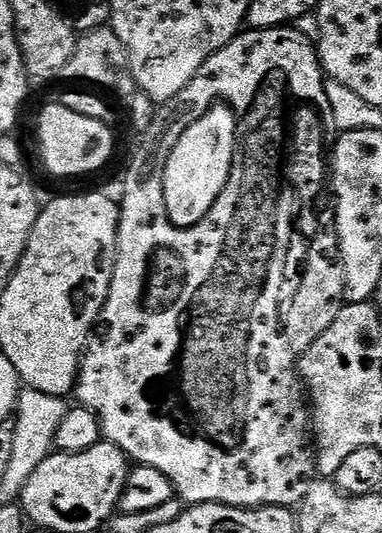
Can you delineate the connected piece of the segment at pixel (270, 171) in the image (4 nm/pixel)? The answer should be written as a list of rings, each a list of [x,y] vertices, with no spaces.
[[[293,25],[277,26],[271,30],[252,30],[247,29],[245,32],[240,32],[236,37],[229,42],[224,48],[220,48],[220,52],[216,52],[212,56],[208,56],[208,60],[204,60],[204,64],[200,68],[200,72],[196,72],[198,77],[198,86],[194,86],[194,119],[200,120],[209,109],[218,103],[227,103],[235,116],[235,150],[232,156],[231,172],[228,176],[227,183],[224,184],[223,190],[219,194],[219,198],[212,204],[212,208],[208,211],[199,223],[192,227],[176,227],[169,222],[168,212],[165,210],[164,196],[162,195],[162,158],[158,158],[158,146],[170,146],[170,122],[162,122],[163,118],[158,118],[158,122],[152,120],[152,124],[141,135],[142,143],[134,150],[134,159],[130,162],[130,167],[126,170],[126,179],[122,182],[122,198],[120,197],[120,209],[118,212],[118,247],[116,248],[116,260],[114,261],[114,271],[112,272],[112,288],[108,292],[108,300],[102,309],[102,316],[97,326],[94,327],[94,332],[90,339],[86,342],[86,351],[82,354],[82,367],[78,369],[78,385],[75,386],[73,397],[76,399],[77,405],[86,406],[96,415],[98,423],[102,426],[102,436],[105,441],[116,444],[116,448],[124,451],[131,463],[147,466],[148,468],[156,468],[160,472],[164,472],[164,476],[168,476],[168,480],[174,486],[174,493],[179,499],[183,498],[186,504],[199,506],[200,504],[208,504],[215,502],[216,504],[224,504],[225,506],[245,506],[253,508],[256,506],[285,506],[287,508],[297,507],[299,502],[304,500],[304,496],[308,492],[308,488],[316,480],[316,447],[312,441],[312,414],[308,409],[308,394],[304,389],[303,383],[300,381],[299,363],[302,361],[302,356],[296,356],[293,359],[293,354],[290,352],[292,348],[288,348],[286,338],[278,338],[276,332],[276,318],[278,318],[278,302],[276,301],[280,288],[282,286],[292,286],[290,278],[283,278],[283,261],[288,245],[289,222],[294,210],[294,193],[291,186],[286,180],[284,173],[284,163],[286,161],[286,148],[288,139],[286,139],[286,125],[289,124],[290,118],[300,118],[304,114],[312,118],[322,118],[322,122],[327,128],[333,127],[332,120],[332,104],[328,104],[328,96],[326,95],[327,79],[322,72],[322,65],[318,63],[318,51],[315,43],[312,41],[311,35],[302,33],[301,30]]]

